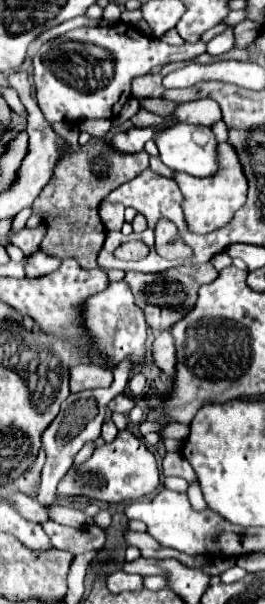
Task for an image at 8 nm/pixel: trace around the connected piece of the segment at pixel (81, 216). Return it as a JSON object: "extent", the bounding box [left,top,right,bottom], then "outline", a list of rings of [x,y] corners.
{"extent":[33,123,149,269],"outline":[[[53,123],[53,129],[71,145],[71,155],[63,157],[39,197],[33,203],[33,213],[43,215],[45,237],[41,241],[41,251],[49,257],[75,259],[83,269],[95,269],[95,259],[103,247],[105,225],[99,217],[99,205],[119,185],[135,179],[141,171],[149,167],[149,155],[119,155],[109,147],[105,139],[91,139],[87,145],[77,143],[77,127],[67,123]]]}

